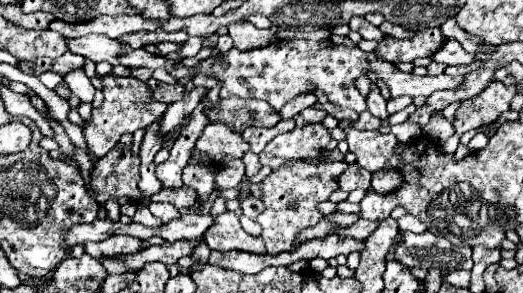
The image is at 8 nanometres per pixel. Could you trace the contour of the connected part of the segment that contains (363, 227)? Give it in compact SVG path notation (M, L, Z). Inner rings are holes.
M360 218L360 220L358 220L356 224L352 224L352 226L338 228L334 234L336 234L336 236L350 236L350 238L356 238L356 240L364 240L374 228L376 228L376 222L368 222L368 220Z

